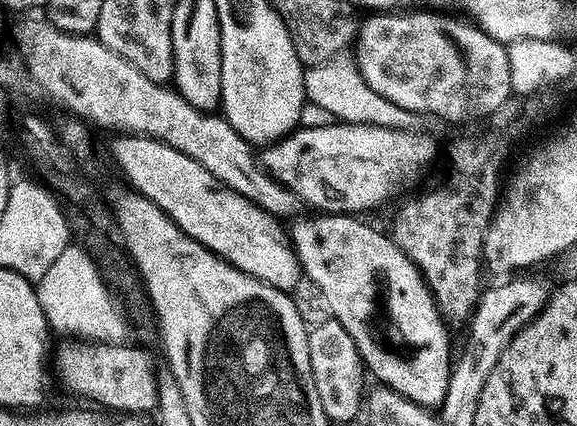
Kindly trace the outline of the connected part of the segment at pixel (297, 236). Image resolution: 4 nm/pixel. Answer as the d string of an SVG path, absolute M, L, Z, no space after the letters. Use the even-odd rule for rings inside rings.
M316 212L311 215L313 218L297 217L296 223L290 226L290 237L292 239L292 246L296 250L296 257L300 259L300 269L303 277L308 278L314 285L320 289L322 297L328 301L328 306L332 309L331 317L342 324L342 328L346 328L346 332L350 332L350 340L354 340L354 344L358 348L360 358L363 360L367 373L376 377L375 381L381 386L388 386L394 392L398 392L402 396L406 396L410 400L414 400L414 404L419 406L426 406L429 408L439 408L446 400L446 390L450 384L450 376L452 375L452 367L454 365L454 353L452 354L452 342L448 339L450 327L445 322L444 317L440 314L440 309L436 307L434 296L430 292L430 288L424 282L424 277L421 276L420 270L404 255L401 250L396 247L395 242L387 233L384 234L380 230L375 230L368 222L360 222L359 217L350 214L325 214L323 212ZM364 286L384 286L384 291L380 294L380 315L377 316L376 322L372 319L372 314L368 310L364 310Z

